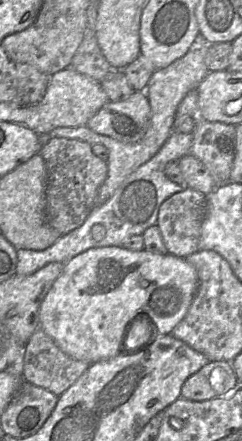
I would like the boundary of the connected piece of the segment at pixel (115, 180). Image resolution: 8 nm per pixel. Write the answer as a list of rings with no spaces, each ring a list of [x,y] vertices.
[[[198,43],[186,55],[175,60],[165,68],[157,69],[152,74],[145,90],[150,103],[151,114],[146,132],[141,140],[135,143],[124,143],[109,136],[100,135],[87,126],[58,127],[48,133],[48,138],[77,139],[90,145],[101,144],[108,149],[108,159],[106,161],[108,166],[107,177],[98,190],[96,206],[102,205],[109,200],[121,183],[139,166],[156,155],[168,139],[174,129],[176,112],[180,102],[189,91],[197,89],[200,82],[209,73],[205,64],[208,45],[207,43]]]

